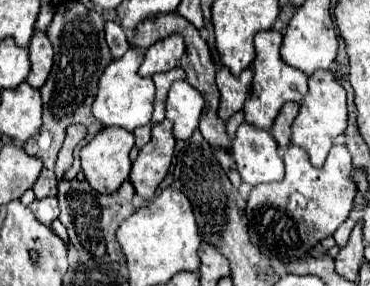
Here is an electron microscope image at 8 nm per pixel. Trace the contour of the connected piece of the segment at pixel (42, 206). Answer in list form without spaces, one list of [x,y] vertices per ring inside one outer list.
[[[47,197],[47,199],[35,199],[31,203],[33,213],[37,215],[37,219],[45,225],[51,225],[57,217],[59,217],[59,205],[55,197]]]

